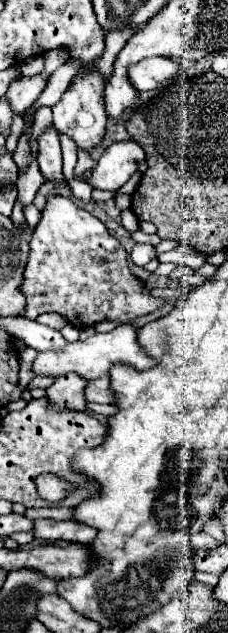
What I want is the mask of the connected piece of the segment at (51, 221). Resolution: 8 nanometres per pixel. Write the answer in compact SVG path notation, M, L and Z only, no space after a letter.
M49 196L29 248L29 260L19 286L27 300L23 316L29 320L45 312L57 312L75 328L87 328L103 320L127 324L163 306L163 300L153 298L151 288L141 286L139 278L129 270L121 242L107 232L103 222L75 206L69 198Z

